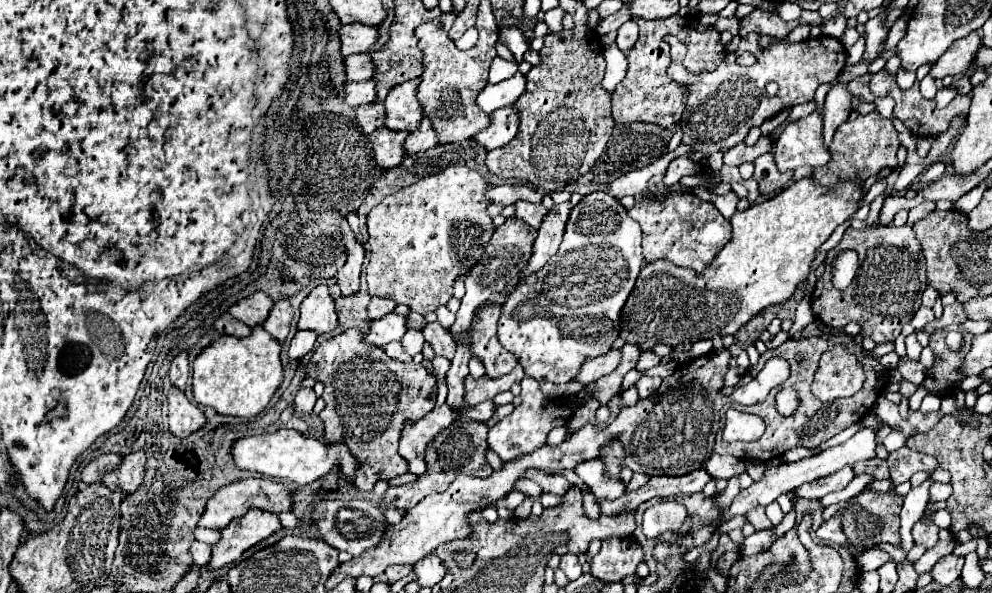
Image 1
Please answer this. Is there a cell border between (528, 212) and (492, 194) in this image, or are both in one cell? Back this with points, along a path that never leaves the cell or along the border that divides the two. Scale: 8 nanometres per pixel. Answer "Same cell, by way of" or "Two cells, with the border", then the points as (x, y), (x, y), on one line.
Two cells, with the border (514, 204), (516, 203), (516, 201), (521, 200), (529, 201), (532, 203), (540, 202)

